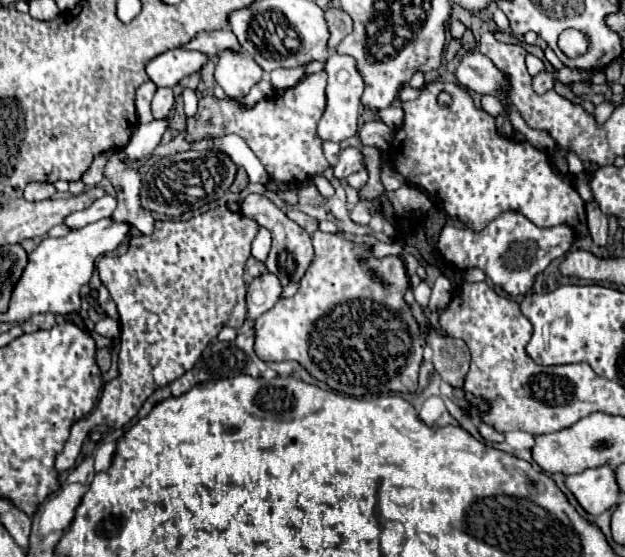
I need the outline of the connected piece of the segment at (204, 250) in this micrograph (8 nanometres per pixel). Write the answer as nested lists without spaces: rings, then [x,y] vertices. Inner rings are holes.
[[[227,206],[209,208],[207,212],[193,216],[189,220],[155,220],[153,234],[133,236],[129,240],[129,250],[125,256],[103,258],[97,264],[101,282],[107,286],[111,298],[117,304],[121,320],[121,346],[119,346],[119,376],[105,384],[103,394],[91,412],[91,416],[73,424],[71,438],[67,440],[61,456],[57,456],[57,470],[65,472],[73,468],[75,458],[81,450],[83,438],[97,424],[109,428],[123,428],[131,418],[137,416],[141,404],[153,394],[155,388],[173,382],[183,376],[199,360],[205,344],[209,344],[221,328],[227,324],[231,310],[237,300],[245,298],[243,266],[251,256],[251,242],[259,232],[259,224],[253,218],[233,212]]]

